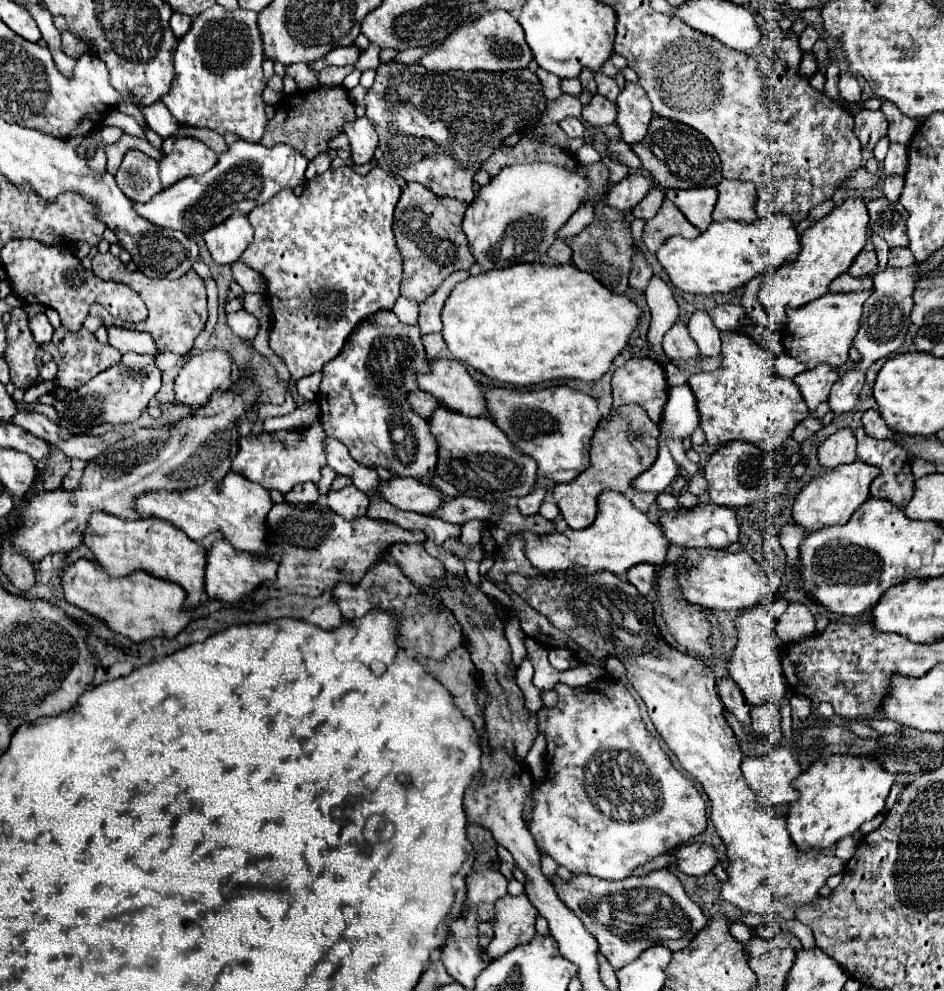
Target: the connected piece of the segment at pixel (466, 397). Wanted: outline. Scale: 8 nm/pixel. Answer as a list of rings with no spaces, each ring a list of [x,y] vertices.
[[[429,359],[429,373],[417,375],[417,385],[421,391],[433,395],[439,405],[469,415],[483,417],[487,415],[483,389],[465,367],[453,359]]]

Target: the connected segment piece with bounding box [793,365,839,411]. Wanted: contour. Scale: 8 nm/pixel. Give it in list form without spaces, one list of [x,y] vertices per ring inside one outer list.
[[[817,365],[813,369],[799,373],[793,381],[797,383],[809,411],[815,411],[817,405],[827,399],[827,393],[831,391],[831,387],[837,379],[839,379],[839,371],[835,367]]]

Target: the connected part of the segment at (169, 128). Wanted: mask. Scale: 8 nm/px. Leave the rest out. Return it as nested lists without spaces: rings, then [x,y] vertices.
[[[159,101],[157,105],[153,105],[153,107],[141,107],[141,111],[143,111],[145,119],[147,119],[147,125],[149,125],[157,135],[161,135],[163,139],[171,137],[171,135],[179,129],[175,117],[169,113],[169,109],[167,109],[161,101]]]

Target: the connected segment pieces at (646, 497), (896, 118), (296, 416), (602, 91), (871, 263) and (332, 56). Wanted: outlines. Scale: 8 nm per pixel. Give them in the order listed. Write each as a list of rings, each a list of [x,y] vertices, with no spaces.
[[[633,493],[631,495],[631,501],[633,501],[633,505],[637,507],[637,509],[641,509],[643,513],[655,503],[655,493]]]
[[[889,101],[881,103],[881,111],[889,121],[889,133],[887,133],[889,141],[907,145],[917,129],[917,121],[911,117],[903,117],[903,113],[899,113],[899,109],[895,109],[895,105],[891,105]]]
[[[305,401],[303,405],[299,405],[293,413],[289,413],[285,417],[265,419],[263,431],[267,431],[267,433],[271,433],[271,431],[303,431],[303,429],[307,429],[307,425],[311,425],[317,419],[319,419],[317,403]]]
[[[601,71],[595,73],[595,83],[597,83],[597,89],[599,89],[599,95],[603,95],[605,99],[609,101],[615,101],[615,97],[619,95],[619,87],[615,83],[615,79],[603,75]]]
[[[861,251],[857,257],[855,257],[855,261],[851,263],[851,267],[847,269],[847,273],[849,275],[853,275],[853,277],[863,277],[863,275],[871,275],[871,273],[875,273],[877,271],[877,255],[875,255],[875,251]]]
[[[349,45],[349,47],[333,49],[331,53],[327,53],[325,59],[327,59],[331,65],[343,67],[343,65],[353,65],[353,63],[359,59],[359,55],[361,55],[361,49],[355,47],[355,45]]]

